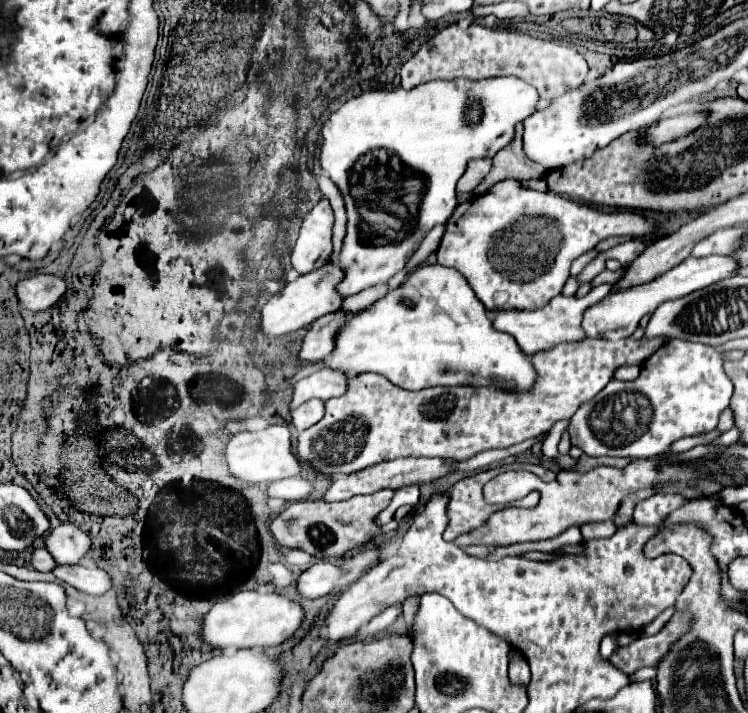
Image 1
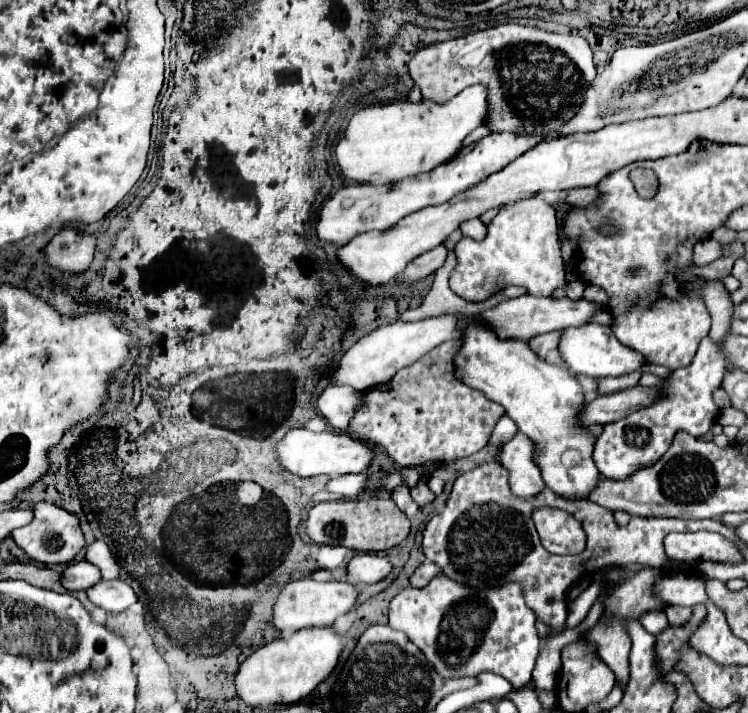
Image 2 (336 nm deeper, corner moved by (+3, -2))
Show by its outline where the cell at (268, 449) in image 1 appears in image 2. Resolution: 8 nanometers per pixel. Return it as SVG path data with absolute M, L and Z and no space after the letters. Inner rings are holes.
M293 429L289 431L277 447L283 469L299 475L299 477L313 477L313 475L345 475L345 473L363 473L373 463L375 453L373 449L361 441L351 437L349 433L339 431L309 431L309 429Z

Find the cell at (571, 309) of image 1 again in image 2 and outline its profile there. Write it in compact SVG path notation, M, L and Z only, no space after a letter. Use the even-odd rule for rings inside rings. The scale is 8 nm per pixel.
M583 325L583 327L567 329L559 343L559 355L573 373L589 375L595 379L629 375L647 365L647 361L645 361L645 357L641 357L641 353L621 345L617 341L617 337L613 335L613 331L605 325Z

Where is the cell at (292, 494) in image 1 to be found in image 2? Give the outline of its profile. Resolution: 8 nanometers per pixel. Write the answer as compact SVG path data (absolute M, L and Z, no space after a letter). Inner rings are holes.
M359 473L359 475L341 475L341 477L333 477L327 487L327 491L335 491L335 493L343 493L347 497L359 497L365 495L369 491L367 485L367 475Z

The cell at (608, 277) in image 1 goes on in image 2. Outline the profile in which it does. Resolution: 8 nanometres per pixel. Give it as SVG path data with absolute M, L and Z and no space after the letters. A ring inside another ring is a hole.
M707 239L699 245L695 245L695 255L697 255L695 261L699 265L709 265L709 263L713 263L715 259L719 259L723 255L723 243L719 243L715 239Z

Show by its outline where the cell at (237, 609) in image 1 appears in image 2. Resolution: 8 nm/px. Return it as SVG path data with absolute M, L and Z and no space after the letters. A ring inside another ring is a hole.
M313 579L291 581L285 585L279 599L275 601L273 625L283 635L295 633L297 629L303 629L303 627L329 627L335 623L335 619L339 615L347 613L355 605L357 597L359 597L359 589L355 585L343 583L343 581L329 581L329 583L321 583L321 581L313 581Z

